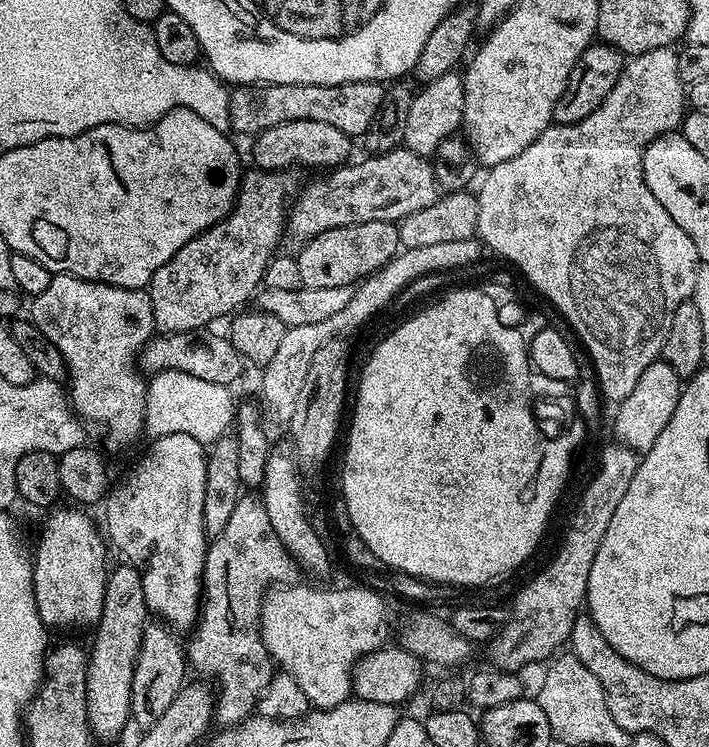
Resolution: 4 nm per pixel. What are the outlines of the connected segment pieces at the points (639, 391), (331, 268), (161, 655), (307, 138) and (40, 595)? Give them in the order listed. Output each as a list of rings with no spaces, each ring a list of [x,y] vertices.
[[[663,358],[653,360],[646,370],[642,370],[642,378],[638,378],[638,383],[634,385],[634,390],[626,394],[626,398],[615,405],[616,421],[612,428],[616,431],[616,436],[625,447],[634,449],[637,453],[643,454],[658,442],[658,434],[666,427],[666,422],[670,422],[670,417],[674,415],[674,406],[678,406],[680,389],[682,387],[682,377]]]
[[[375,220],[374,222],[358,222],[354,226],[338,226],[334,230],[326,230],[314,238],[303,241],[301,252],[295,253],[298,271],[302,273],[302,285],[306,288],[329,288],[330,286],[357,285],[373,276],[379,268],[384,268],[401,251],[400,230],[393,221]]]
[[[160,622],[149,623],[144,629],[144,641],[138,650],[132,683],[132,720],[140,723],[141,729],[150,727],[162,718],[162,714],[166,714],[170,702],[174,702],[186,683],[186,652],[182,644],[176,641],[176,636],[173,629]]]
[[[313,120],[282,122],[278,126],[270,126],[270,130],[262,130],[251,141],[253,160],[251,163],[266,172],[283,173],[284,168],[292,168],[295,164],[301,164],[304,168],[335,170],[352,156],[352,141],[353,137],[338,130],[338,126],[330,126],[326,122]]]
[[[76,506],[60,507],[53,507],[45,515],[49,516],[44,520],[44,529],[40,532],[36,546],[36,556],[32,560],[32,581],[38,614],[45,628],[49,630],[92,630],[102,618],[102,598],[106,594],[110,571],[110,564],[104,559],[107,558],[109,549],[97,521],[95,524],[84,513],[87,511]]]

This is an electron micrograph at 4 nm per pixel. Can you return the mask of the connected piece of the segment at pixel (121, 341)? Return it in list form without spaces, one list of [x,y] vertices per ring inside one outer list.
[[[65,272],[53,275],[50,286],[42,290],[32,301],[30,319],[65,359],[68,368],[66,395],[73,412],[89,425],[97,424],[108,431],[108,444],[112,448],[124,448],[135,442],[144,432],[144,411],[148,386],[138,371],[138,357],[157,331],[152,313],[152,303],[143,288],[123,288],[93,280],[83,280]]]

